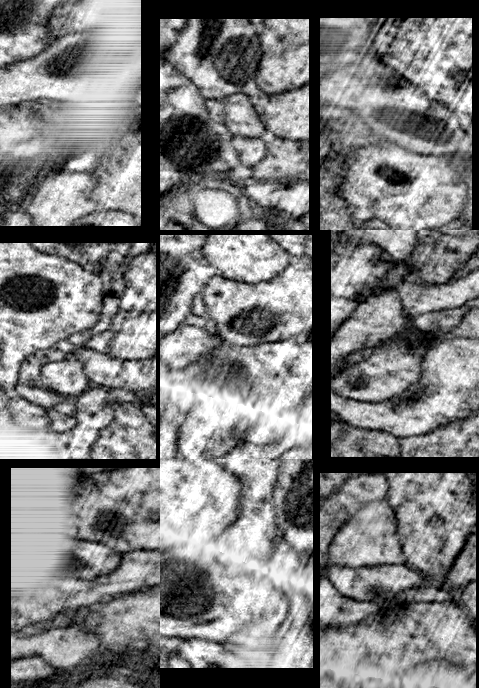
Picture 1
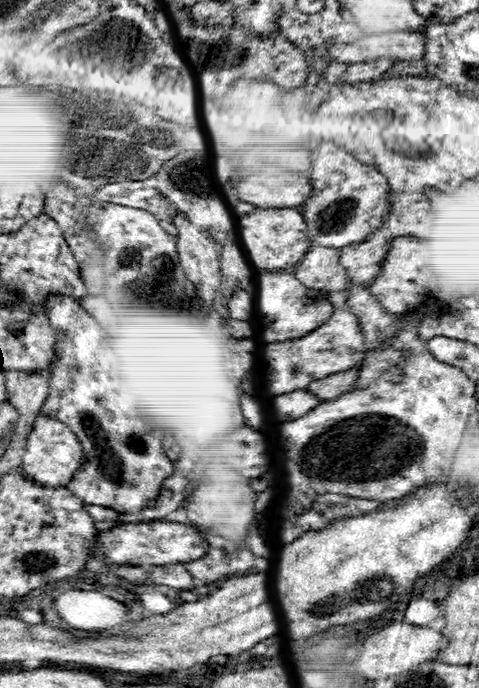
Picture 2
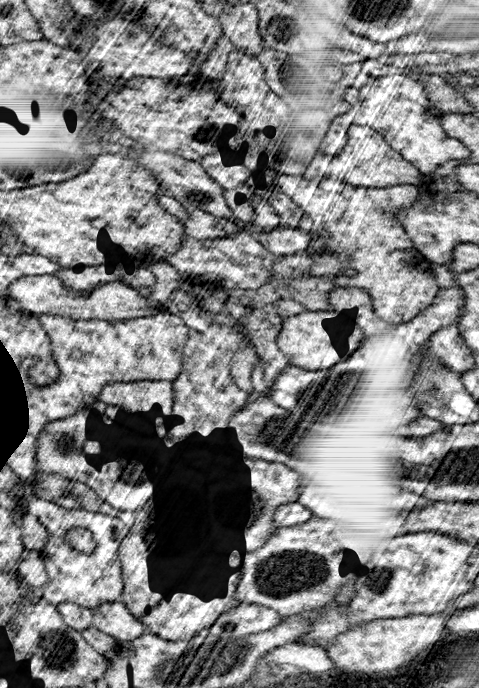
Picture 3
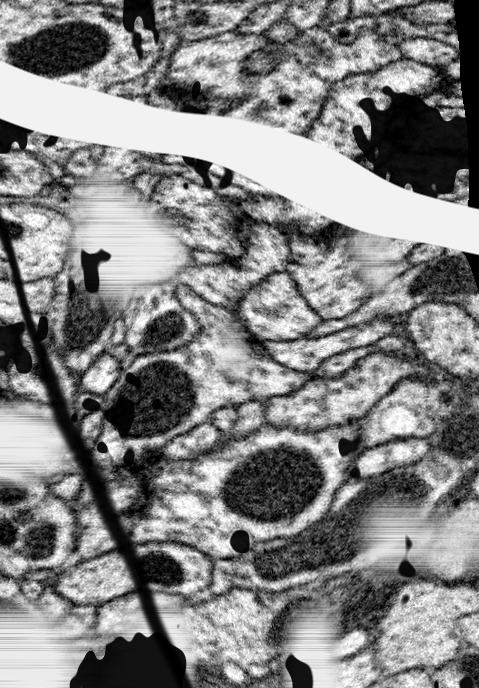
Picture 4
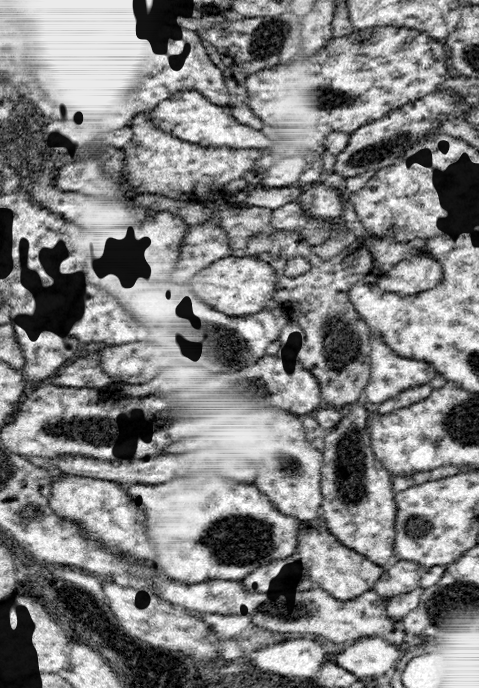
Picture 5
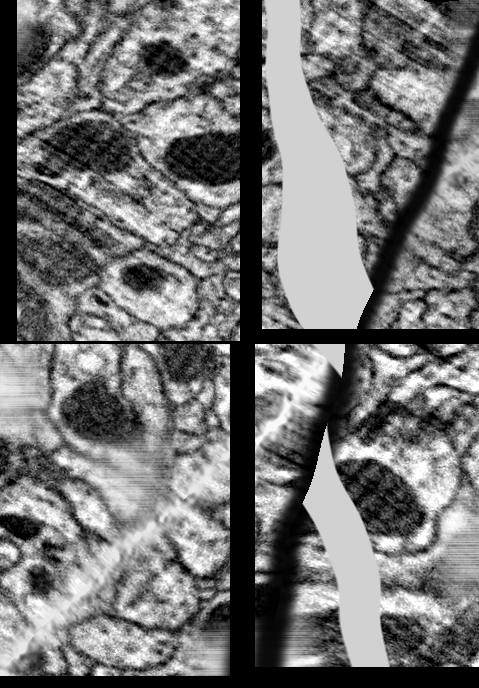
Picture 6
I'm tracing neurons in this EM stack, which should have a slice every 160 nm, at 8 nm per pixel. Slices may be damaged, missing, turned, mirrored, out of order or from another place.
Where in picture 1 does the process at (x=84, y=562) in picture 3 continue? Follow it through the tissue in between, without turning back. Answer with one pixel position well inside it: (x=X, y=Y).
(x=219, y=52)

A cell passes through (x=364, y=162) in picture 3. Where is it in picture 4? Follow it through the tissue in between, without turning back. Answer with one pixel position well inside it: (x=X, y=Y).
(x=286, y=101)

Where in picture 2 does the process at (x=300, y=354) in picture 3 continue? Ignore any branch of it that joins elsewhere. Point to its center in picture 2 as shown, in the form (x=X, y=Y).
(x=269, y=240)

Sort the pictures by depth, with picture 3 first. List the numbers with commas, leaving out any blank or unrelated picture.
3, 5, 1, 4, 6, 2

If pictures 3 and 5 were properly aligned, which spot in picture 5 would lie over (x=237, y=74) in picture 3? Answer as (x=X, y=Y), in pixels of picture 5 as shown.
(x=324, y=40)

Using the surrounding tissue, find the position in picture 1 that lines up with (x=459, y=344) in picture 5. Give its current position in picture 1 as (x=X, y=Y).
(x=181, y=512)

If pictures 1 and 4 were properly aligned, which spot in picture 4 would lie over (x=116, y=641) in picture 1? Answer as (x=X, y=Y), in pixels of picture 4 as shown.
(x=211, y=652)

